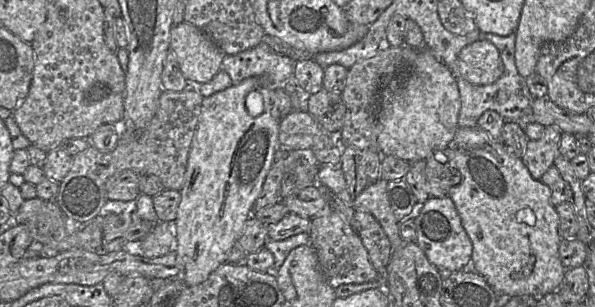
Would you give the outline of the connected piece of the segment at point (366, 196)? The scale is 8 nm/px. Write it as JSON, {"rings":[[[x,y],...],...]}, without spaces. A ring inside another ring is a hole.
{"rings":[[[379,178],[354,199],[354,209],[368,212],[383,228],[391,244],[391,254],[403,242],[400,224],[395,219],[387,195],[388,181]]]}

